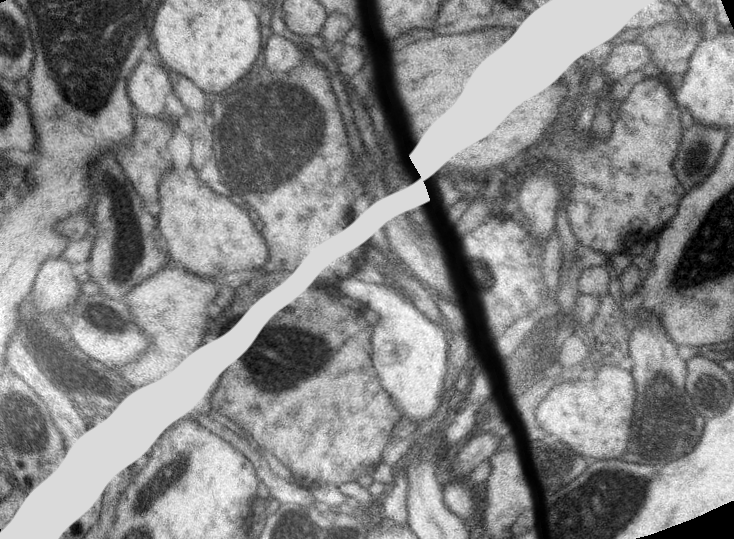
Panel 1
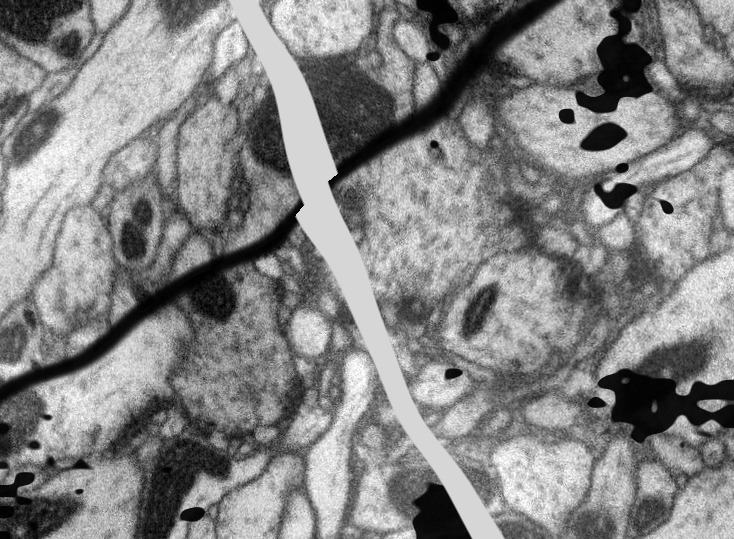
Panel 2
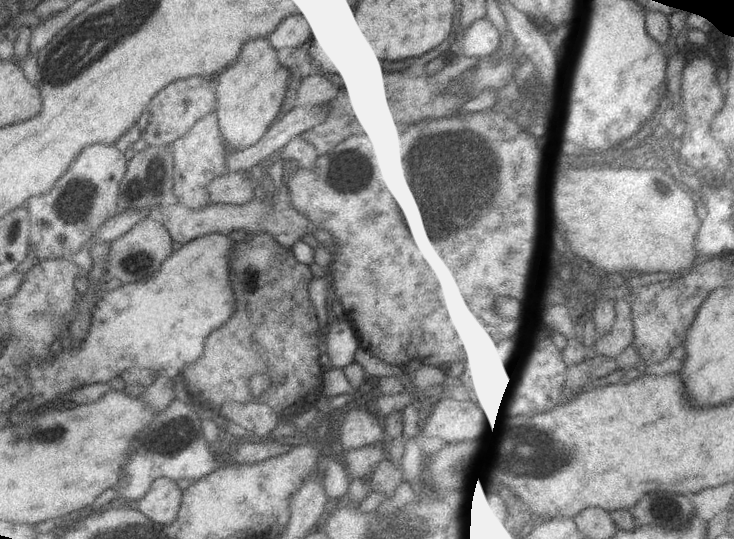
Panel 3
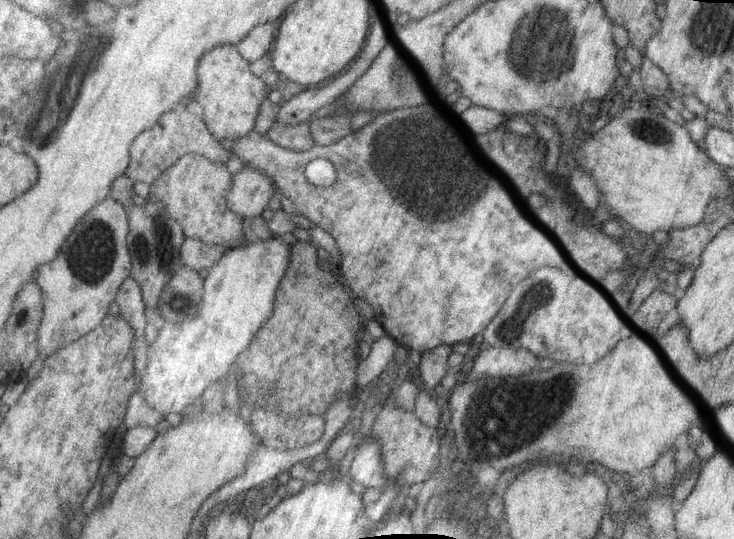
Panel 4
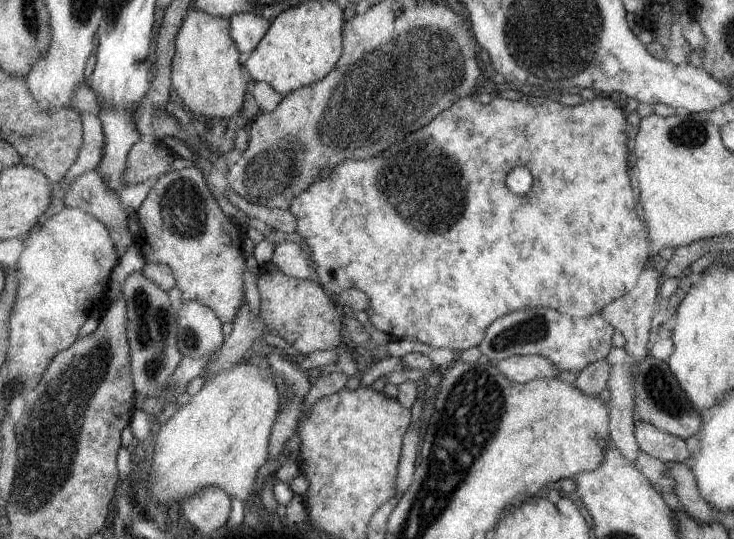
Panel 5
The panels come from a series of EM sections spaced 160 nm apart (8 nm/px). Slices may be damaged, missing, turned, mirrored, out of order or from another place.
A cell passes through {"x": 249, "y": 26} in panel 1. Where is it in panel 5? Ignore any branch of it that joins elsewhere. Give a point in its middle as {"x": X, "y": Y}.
{"x": 305, "y": 42}

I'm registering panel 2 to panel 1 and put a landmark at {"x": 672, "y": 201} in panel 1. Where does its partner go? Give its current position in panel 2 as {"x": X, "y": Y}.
{"x": 683, "y": 266}

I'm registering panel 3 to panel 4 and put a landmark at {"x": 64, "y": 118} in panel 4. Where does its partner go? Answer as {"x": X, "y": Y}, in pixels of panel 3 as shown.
{"x": 94, "y": 68}

